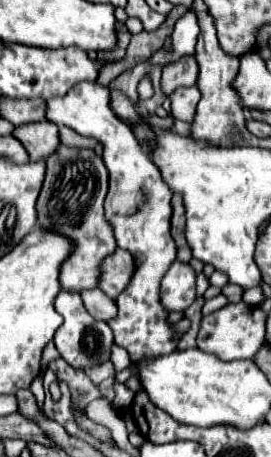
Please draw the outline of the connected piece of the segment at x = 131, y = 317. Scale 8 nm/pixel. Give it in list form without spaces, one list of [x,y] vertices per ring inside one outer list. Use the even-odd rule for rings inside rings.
[[[89,81],[75,83],[63,97],[47,101],[47,119],[77,131],[79,135],[95,137],[105,147],[103,161],[109,169],[105,217],[113,227],[117,247],[129,251],[135,263],[129,285],[115,299],[119,313],[115,319],[107,321],[115,343],[129,351],[131,361],[173,353],[181,335],[175,331],[173,323],[167,321],[169,311],[159,301],[161,279],[177,259],[177,247],[171,237],[171,189],[163,183],[159,169],[151,163],[133,131],[111,111],[107,87]]]

